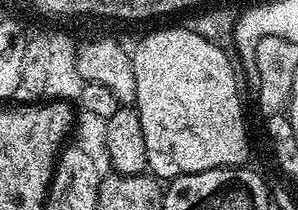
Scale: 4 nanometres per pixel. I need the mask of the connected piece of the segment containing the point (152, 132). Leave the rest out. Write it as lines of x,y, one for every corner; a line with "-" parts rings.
179,25
150,32
136,48
131,48
130,54
136,82
134,108
140,115
142,137
146,141
148,171
157,180
167,181
177,175
198,173
215,167
239,167
247,160
244,158
248,155
248,127
244,124
240,91
236,88
238,71
225,48
213,43
205,35

